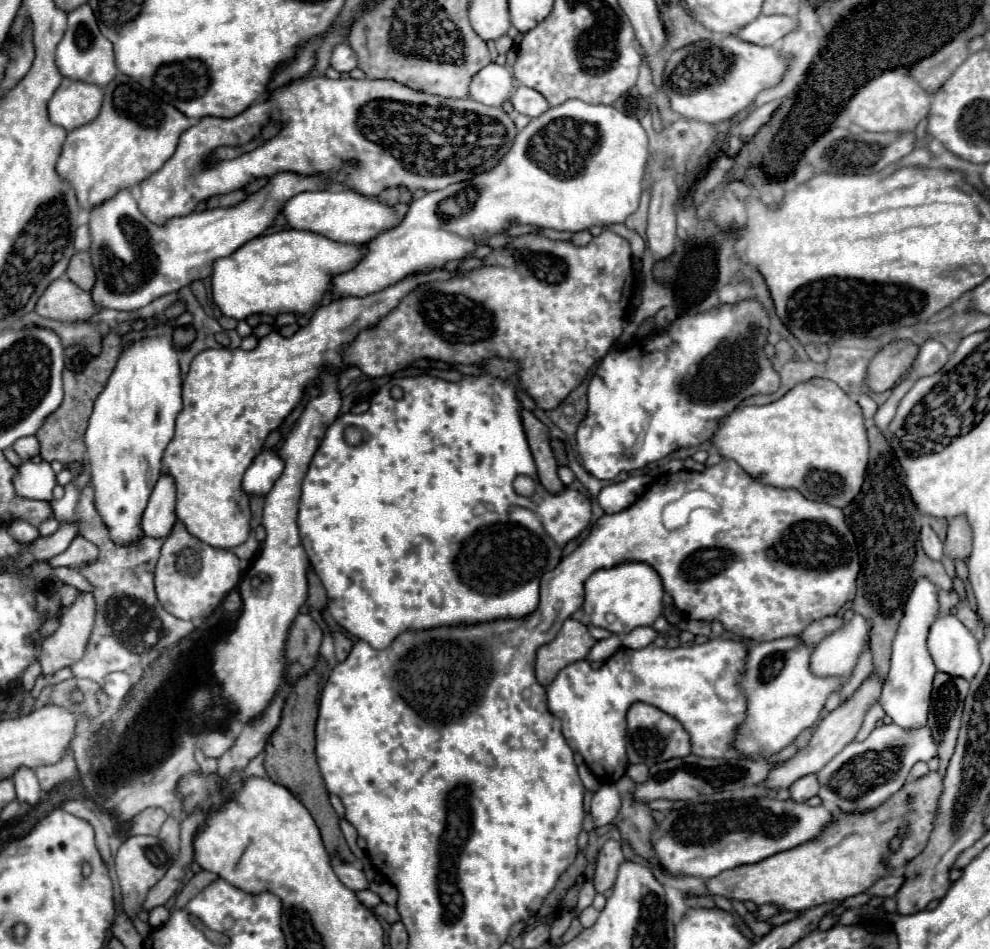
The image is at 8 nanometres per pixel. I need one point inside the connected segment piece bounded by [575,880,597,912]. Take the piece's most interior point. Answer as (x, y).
(587, 893)

